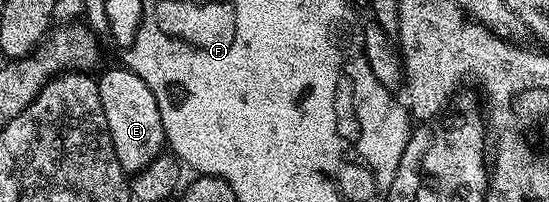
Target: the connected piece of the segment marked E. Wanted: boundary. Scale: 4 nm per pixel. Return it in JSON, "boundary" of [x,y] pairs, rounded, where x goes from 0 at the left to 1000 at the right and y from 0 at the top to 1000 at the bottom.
{"boundary":[[[217,332],[200,342],[177,386],[182,510],[189,530],[189,589],[204,668],[204,728],[219,827],[233,866],[253,856],[277,787],[297,752],[302,718],[299,609],[291,589],[291,530],[284,530],[284,470],[270,450],[270,411],[240,347]]]}

